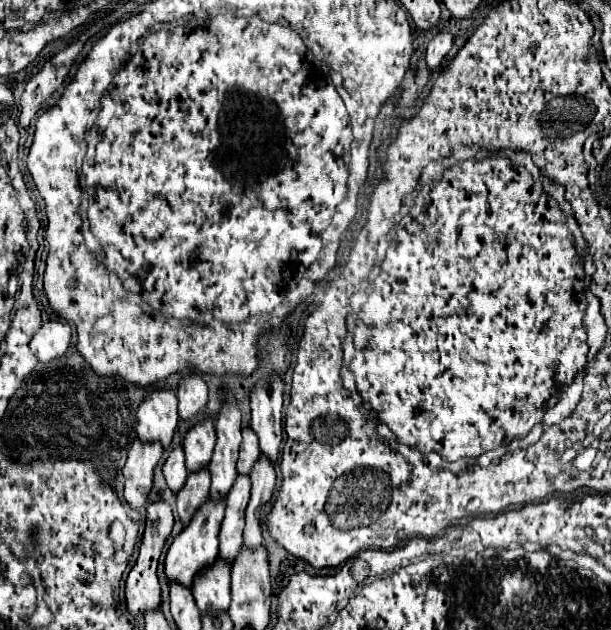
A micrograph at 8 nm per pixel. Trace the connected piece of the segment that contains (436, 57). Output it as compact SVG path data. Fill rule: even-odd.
M438 34L430 44L428 44L428 52L426 52L426 64L428 70L434 72L442 66L444 58L448 56L452 48L452 34Z

